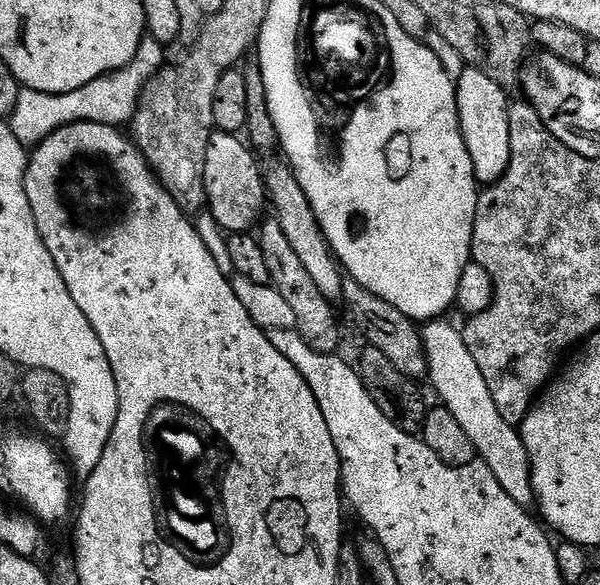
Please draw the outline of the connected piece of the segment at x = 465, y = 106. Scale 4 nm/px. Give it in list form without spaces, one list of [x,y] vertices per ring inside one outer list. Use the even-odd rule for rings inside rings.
[[[466,68],[456,83],[456,107],[460,117],[460,131],[466,140],[470,160],[474,164],[477,183],[491,184],[504,177],[506,168],[512,159],[510,148],[510,116],[505,87],[499,86],[486,72],[475,68]]]

